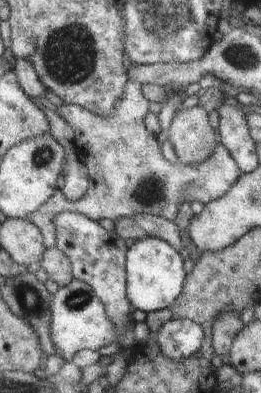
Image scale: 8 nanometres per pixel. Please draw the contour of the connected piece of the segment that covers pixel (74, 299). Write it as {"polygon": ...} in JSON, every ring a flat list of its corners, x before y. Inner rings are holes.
{"polygon":[[75,277,52,294,50,335,58,355,66,361,71,361,73,356,83,348,98,351,116,340,114,323,106,313,105,304,94,293,94,287]]}

